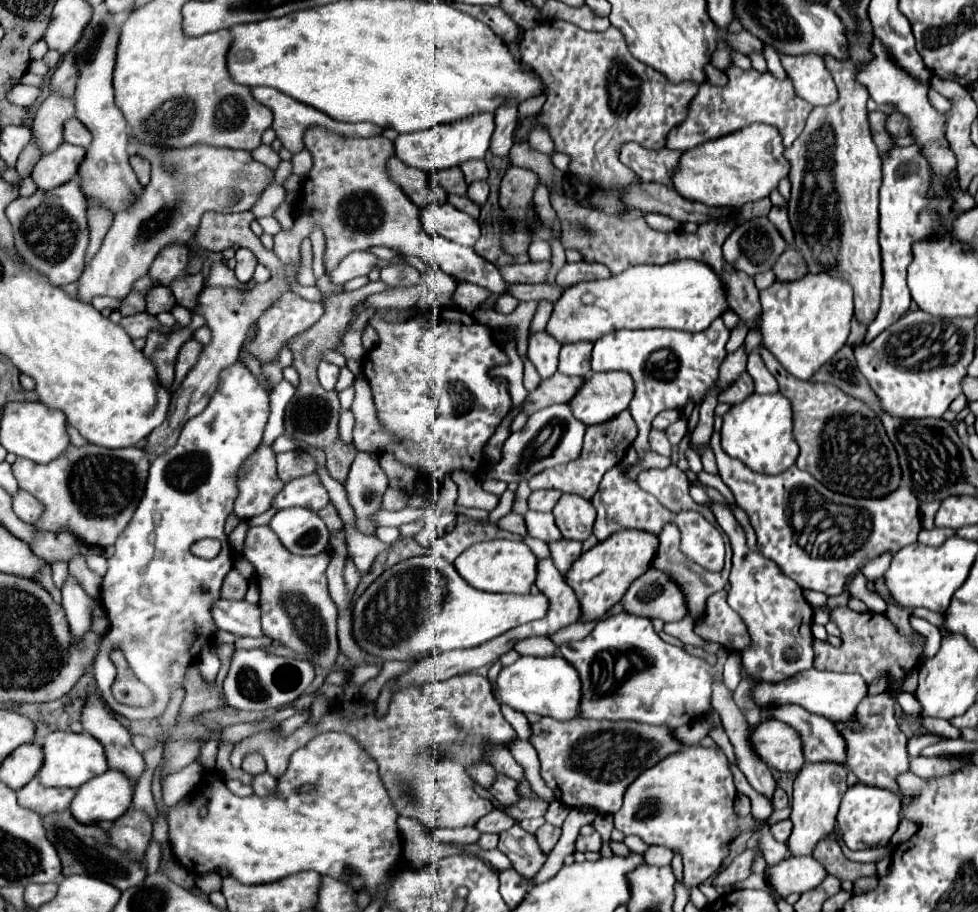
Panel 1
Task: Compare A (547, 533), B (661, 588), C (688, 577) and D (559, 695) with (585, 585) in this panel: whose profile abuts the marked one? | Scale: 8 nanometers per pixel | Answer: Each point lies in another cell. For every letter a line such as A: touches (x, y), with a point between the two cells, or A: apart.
A: apart
B: touches (631, 584)
C: touches (656, 550)
D: apart

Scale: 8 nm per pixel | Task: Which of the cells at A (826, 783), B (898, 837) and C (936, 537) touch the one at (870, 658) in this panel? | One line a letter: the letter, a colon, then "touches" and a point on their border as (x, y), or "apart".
A: apart
B: apart
C: apart

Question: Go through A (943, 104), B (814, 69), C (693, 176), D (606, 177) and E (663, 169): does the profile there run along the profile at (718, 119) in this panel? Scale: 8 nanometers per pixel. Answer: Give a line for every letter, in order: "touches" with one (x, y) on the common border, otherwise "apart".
A: apart
B: touches (798, 94)
C: touches (740, 129)
D: touches (683, 118)
E: touches (673, 149)

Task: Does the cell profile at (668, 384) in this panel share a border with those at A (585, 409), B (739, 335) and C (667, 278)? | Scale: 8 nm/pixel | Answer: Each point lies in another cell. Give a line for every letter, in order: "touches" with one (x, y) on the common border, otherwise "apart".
A: touches (628, 374)
B: touches (727, 341)
C: touches (658, 327)

